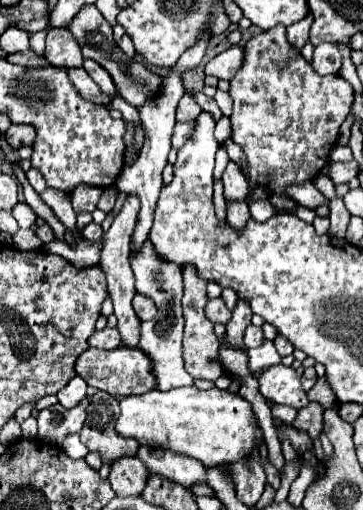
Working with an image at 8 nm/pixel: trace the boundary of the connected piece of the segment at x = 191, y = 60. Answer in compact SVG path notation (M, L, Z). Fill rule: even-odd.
M201 36L199 44L195 44L193 48L189 48L177 62L175 70L171 70L169 76L163 78L163 90L159 92L159 98L157 102L145 102L141 108L139 108L139 116L141 116L141 122L145 126L145 146L137 158L137 162L133 166L127 166L123 168L119 180L117 180L117 188L121 192L135 192L141 200L141 210L139 210L139 220L137 220L137 226L135 226L135 232L133 232L133 238L131 238L131 252L137 252L141 250L141 246L147 242L149 238L149 230L151 230L151 222L153 222L153 212L155 212L155 206L157 206L157 198L159 198L159 192L163 188L163 180L161 180L161 172L167 164L167 154L171 150L171 132L173 132L173 126L175 126L175 108L177 108L177 102L181 100L185 88L181 84L181 74L185 70L191 70L195 68L203 54L205 54L205 48L209 44L209 36Z

